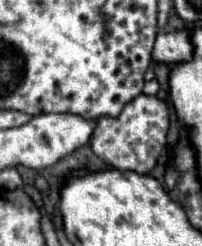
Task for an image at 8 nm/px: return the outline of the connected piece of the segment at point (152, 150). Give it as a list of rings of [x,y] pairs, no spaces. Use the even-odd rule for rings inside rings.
[[[139,94],[121,110],[119,116],[99,118],[91,138],[91,146],[93,152],[113,168],[133,170],[137,174],[149,174],[157,164],[161,150],[167,144],[167,128],[169,128],[167,104],[157,96]]]

